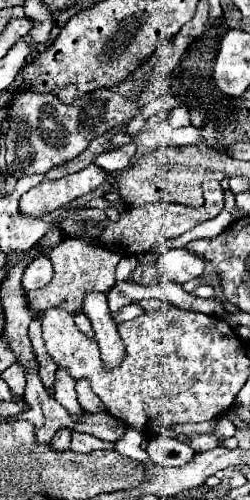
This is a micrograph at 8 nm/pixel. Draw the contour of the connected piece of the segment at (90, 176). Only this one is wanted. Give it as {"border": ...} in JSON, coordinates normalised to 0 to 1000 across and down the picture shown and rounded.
{"border":[[[364,328],[364,332],[332,336],[324,344],[276,348],[220,364],[172,360],[164,368],[148,368],[140,376],[124,376],[108,388],[84,392],[76,420],[100,436],[188,432],[188,428],[284,408],[316,392],[372,384],[420,360],[428,360],[428,344],[412,336],[396,336],[388,328]]]}

